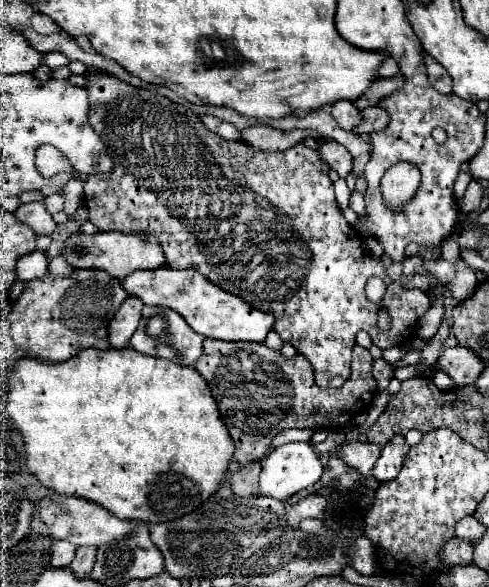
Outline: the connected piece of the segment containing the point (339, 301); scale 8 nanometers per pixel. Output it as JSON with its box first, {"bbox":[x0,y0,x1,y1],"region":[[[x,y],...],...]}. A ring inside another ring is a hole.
{"bbox":[36,70,430,388],"region":[[[94,70],[94,72],[88,72],[84,74],[86,78],[86,90],[88,90],[88,100],[90,100],[90,112],[88,112],[88,122],[90,126],[96,130],[96,134],[102,138],[102,142],[106,144],[110,156],[114,158],[114,170],[106,172],[106,174],[78,174],[68,158],[64,154],[60,154],[58,148],[46,144],[46,146],[40,146],[36,150],[36,168],[42,176],[50,178],[50,176],[56,176],[56,172],[64,170],[64,172],[70,172],[72,178],[82,178],[84,182],[84,206],[88,208],[88,218],[90,222],[100,230],[100,232],[110,232],[110,230],[120,230],[120,232],[126,232],[126,234],[138,234],[140,228],[150,228],[150,234],[158,238],[160,246],[162,246],[162,252],[166,254],[166,266],[168,268],[194,268],[198,270],[202,276],[206,276],[212,284],[220,286],[222,290],[242,298],[244,302],[248,302],[250,306],[262,310],[262,312],[270,312],[274,314],[274,332],[280,334],[280,338],[284,342],[290,342],[300,354],[306,354],[306,358],[310,360],[312,368],[314,368],[314,374],[316,374],[316,382],[318,386],[322,388],[338,388],[342,386],[342,382],[350,376],[350,354],[352,354],[352,344],[354,344],[354,338],[356,338],[356,332],[358,330],[366,330],[372,338],[372,342],[378,346],[378,348],[392,348],[392,346],[400,346],[406,338],[410,338],[410,334],[414,332],[418,320],[422,318],[422,314],[430,308],[430,296],[428,292],[420,290],[420,288],[408,288],[406,284],[402,282],[390,282],[386,272],[384,272],[384,266],[380,262],[376,262],[374,258],[370,258],[366,254],[366,250],[362,252],[362,242],[360,242],[360,234],[354,230],[354,226],[350,226],[346,222],[346,218],[342,216],[340,208],[338,208],[338,202],[336,202],[336,196],[334,196],[334,184],[328,176],[330,172],[330,166],[318,156],[316,150],[310,150],[306,146],[294,146],[294,148],[288,148],[286,152],[278,152],[278,154],[264,154],[264,152],[258,152],[258,150],[252,150],[246,142],[228,142],[220,136],[216,136],[214,132],[210,132],[202,120],[192,112],[188,110],[186,106],[182,104],[176,104],[172,100],[168,100],[166,96],[158,94],[154,88],[138,88],[138,86],[130,86],[126,84],[124,80],[112,76],[112,74],[106,74],[102,70]],[[370,276],[380,276],[384,282],[386,282],[386,294],[382,298],[382,306],[390,312],[392,316],[392,328],[390,332],[380,332],[378,326],[376,326],[376,312],[378,312],[378,304],[370,302],[364,294],[364,286],[368,282]]]}

